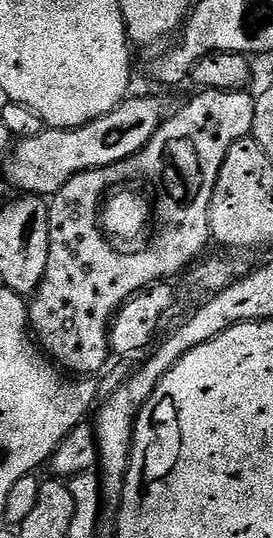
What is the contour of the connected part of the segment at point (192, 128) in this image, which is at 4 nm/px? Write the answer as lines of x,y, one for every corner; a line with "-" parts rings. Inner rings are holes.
215,89
201,90
199,93
196,93
200,95
194,96
193,99
189,101
189,103
182,104
181,107
178,108
177,111
173,113
173,115
171,112
171,114
169,114
167,118
165,118
163,122
161,122
159,129
157,129
154,135
150,137
150,141
148,142
148,144
146,144
146,146
142,148
142,150
140,150
138,154
133,155
132,158
130,159
123,159
123,161
121,161
120,163
115,163
114,165
110,165
109,167
99,167
98,169
90,169
89,171
83,171
82,173
78,173
74,177
70,177
70,181
66,181
66,185
62,185
62,189
58,189
58,193
56,195
51,196
51,198
48,199
48,224
50,225
50,245
48,246
48,256
46,257
46,273
44,274
44,276
42,277
42,281
38,285
36,294
31,296
30,302
28,303
28,321
29,321
31,330
34,332
35,338
38,340
39,346
43,348
43,350
47,352
47,354
51,356
51,358
55,360
55,362
59,364
59,366
63,368
65,372
75,373
77,376
80,376
80,377
95,376
97,374
95,371
102,370
104,367
104,362
106,362
107,359
110,359
110,348
108,345
108,329
112,325
112,318
116,316
116,312
119,311
120,308
123,307
124,304
127,303
128,300
131,299
133,295
139,295
140,292
148,290
149,287
161,281
172,281
172,278
174,278
175,275
181,274
180,276
183,276
185,272
187,272
189,268
191,268
193,264
195,264
197,260
199,260
201,256
203,256
205,252
207,252
204,250
207,249
208,243
210,244
210,240
212,239
212,230
210,229
210,201
212,200
212,194
214,193
214,185
218,181
218,173
222,169
222,161
226,161
226,153
230,153
230,145
234,145
234,141
238,141
239,139
247,139
252,134
256,100
255,98
253,98
251,94
248,96
247,95
248,93
249,92
244,89
237,89
235,91
218,91
-
139,175
141,175
141,177
144,179
149,179
149,181
152,182
154,186
156,186
156,207
154,203
154,229
156,225
156,236
153,237
152,244
150,244
149,247
145,249
145,251
136,251
133,253
133,255
131,255
131,253
128,251
119,251
119,249
116,248
119,246
117,246
117,244
113,242
113,240
109,238
109,236
104,234
104,228
100,222
100,217
98,212
101,210
102,200
105,198
105,196
109,194
109,192
111,192
113,189
119,188
121,185
127,184
129,181
132,181
128,179
138,178

